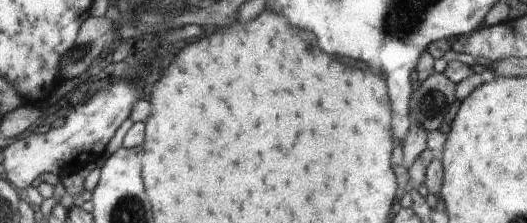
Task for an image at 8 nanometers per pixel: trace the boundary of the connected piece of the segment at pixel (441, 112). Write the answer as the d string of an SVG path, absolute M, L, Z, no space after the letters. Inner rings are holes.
M431 73L417 90L412 92L408 111L410 116L410 124L424 128L427 132L434 131L441 126L441 122L445 120L451 104L455 102L456 84L451 82L445 73Z

